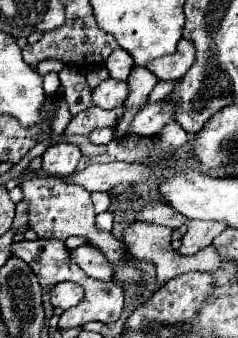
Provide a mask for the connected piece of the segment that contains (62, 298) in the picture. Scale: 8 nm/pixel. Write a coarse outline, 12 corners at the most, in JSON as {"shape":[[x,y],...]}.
{"shape":[[70,281],[54,285],[52,305],[70,309],[84,299],[82,287]]}

